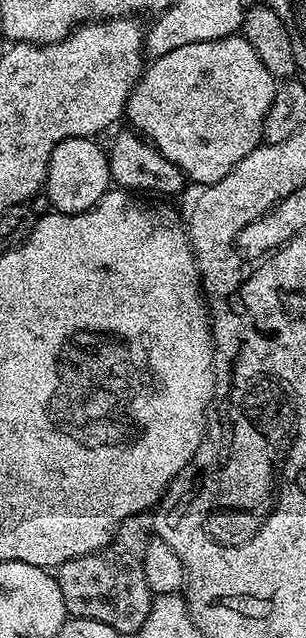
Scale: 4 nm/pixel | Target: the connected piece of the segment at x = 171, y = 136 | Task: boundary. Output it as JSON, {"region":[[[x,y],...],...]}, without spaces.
{"region":[[[233,35],[218,39],[210,39],[208,42],[189,43],[184,47],[176,47],[169,54],[155,58],[141,72],[140,79],[137,81],[132,93],[128,96],[128,107],[126,110],[126,121],[129,121],[131,128],[139,133],[141,137],[152,142],[160,154],[166,159],[170,159],[172,163],[184,172],[185,178],[189,182],[197,181],[200,187],[207,187],[218,183],[226,175],[230,175],[230,171],[238,163],[242,163],[242,159],[246,159],[246,155],[250,155],[250,151],[254,151],[262,143],[264,135],[264,120],[270,111],[270,103],[274,99],[278,88],[277,78],[273,77],[270,71],[266,71],[266,63],[262,63],[262,59],[258,59],[258,55],[254,51],[254,47],[250,47],[250,43],[242,35]]]}

